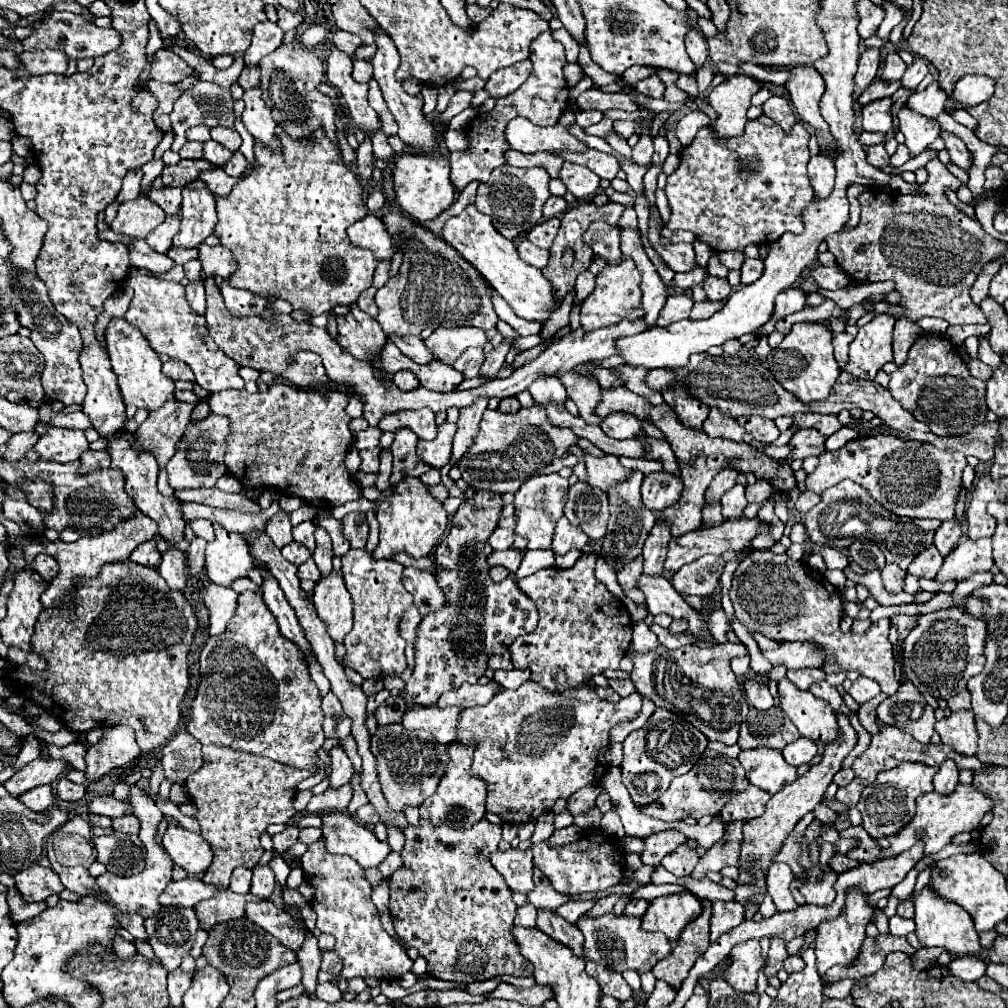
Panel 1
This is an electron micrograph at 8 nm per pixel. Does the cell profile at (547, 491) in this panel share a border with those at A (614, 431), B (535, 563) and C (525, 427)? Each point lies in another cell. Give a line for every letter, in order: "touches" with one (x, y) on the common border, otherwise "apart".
A: apart
B: touches (539, 548)
C: touches (536, 475)

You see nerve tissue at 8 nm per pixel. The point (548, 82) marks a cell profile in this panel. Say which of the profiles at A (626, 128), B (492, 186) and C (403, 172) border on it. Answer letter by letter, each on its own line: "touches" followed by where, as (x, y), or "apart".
A: apart
B: touches (490, 174)
C: touches (449, 174)

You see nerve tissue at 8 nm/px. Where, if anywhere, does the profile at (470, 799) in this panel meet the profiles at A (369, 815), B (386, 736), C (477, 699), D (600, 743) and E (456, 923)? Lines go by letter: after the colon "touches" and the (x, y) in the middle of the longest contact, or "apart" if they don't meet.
A: apart
B: touches (440, 778)
C: apart
D: touches (472, 770)
E: touches (449, 825)

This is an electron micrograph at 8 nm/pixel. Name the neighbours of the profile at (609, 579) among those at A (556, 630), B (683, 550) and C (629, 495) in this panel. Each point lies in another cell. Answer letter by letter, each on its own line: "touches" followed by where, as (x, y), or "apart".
A: touches (603, 583)
B: apart
C: touches (608, 561)

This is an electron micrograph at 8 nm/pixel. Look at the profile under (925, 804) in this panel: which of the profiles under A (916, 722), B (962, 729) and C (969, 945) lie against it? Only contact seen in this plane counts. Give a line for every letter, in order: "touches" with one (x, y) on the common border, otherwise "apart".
A: apart
B: apart
C: apart

